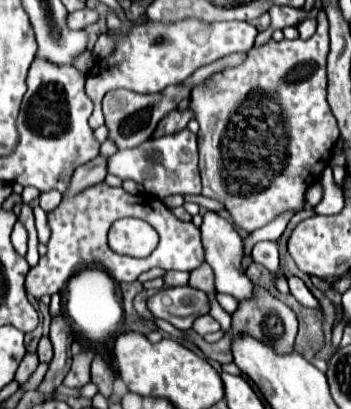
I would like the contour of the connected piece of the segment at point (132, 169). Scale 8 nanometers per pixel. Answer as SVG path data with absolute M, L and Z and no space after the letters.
M188 128L166 134L160 138L150 138L142 146L130 150L118 150L110 156L108 172L118 178L130 178L144 186L144 190L156 198L166 198L170 194L200 194L200 174L198 174L198 138Z

